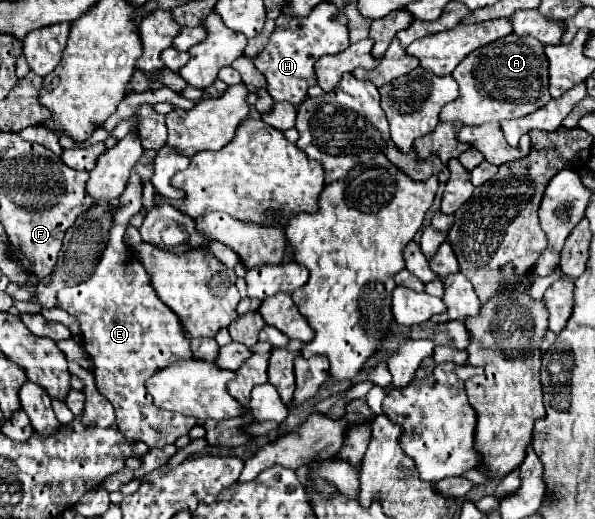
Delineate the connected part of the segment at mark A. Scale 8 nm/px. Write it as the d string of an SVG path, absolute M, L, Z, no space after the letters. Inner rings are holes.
M509 34L485 44L465 56L451 76L455 76L455 82L459 84L459 96L441 110L441 122L459 122L463 126L501 122L527 116L551 100L547 90L547 58L543 54L543 44L535 38Z

